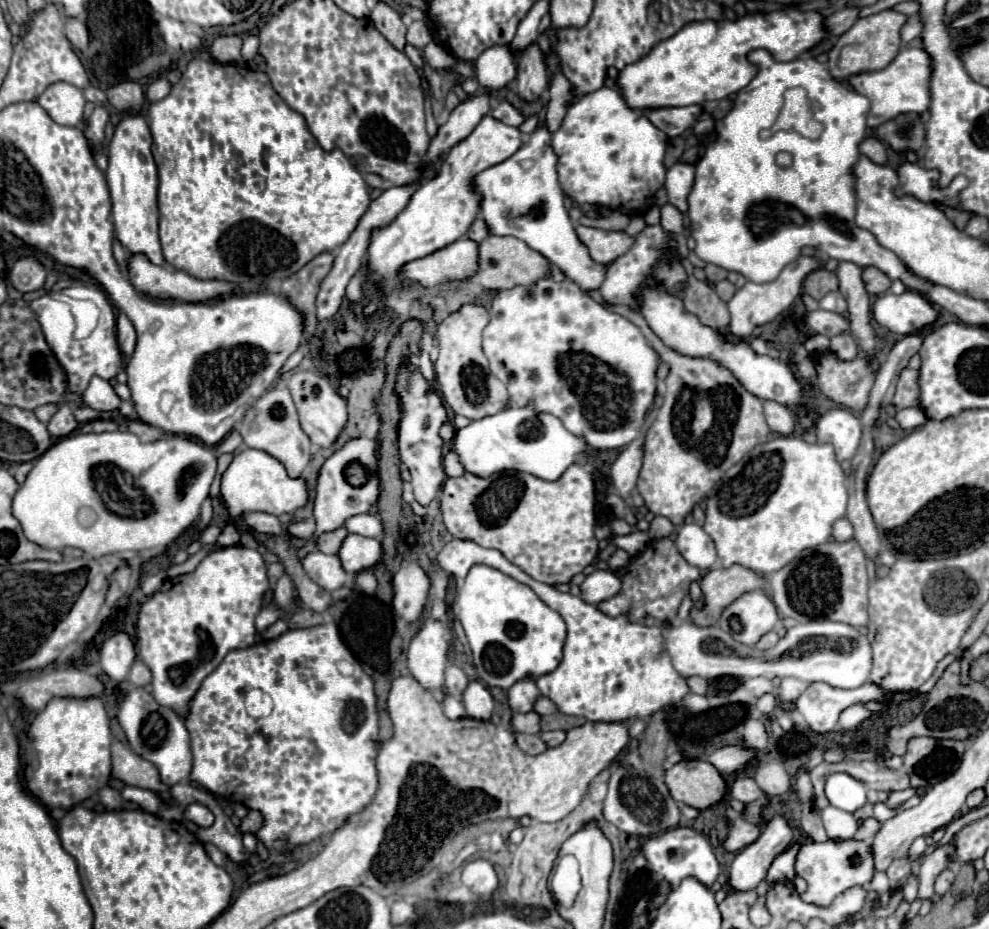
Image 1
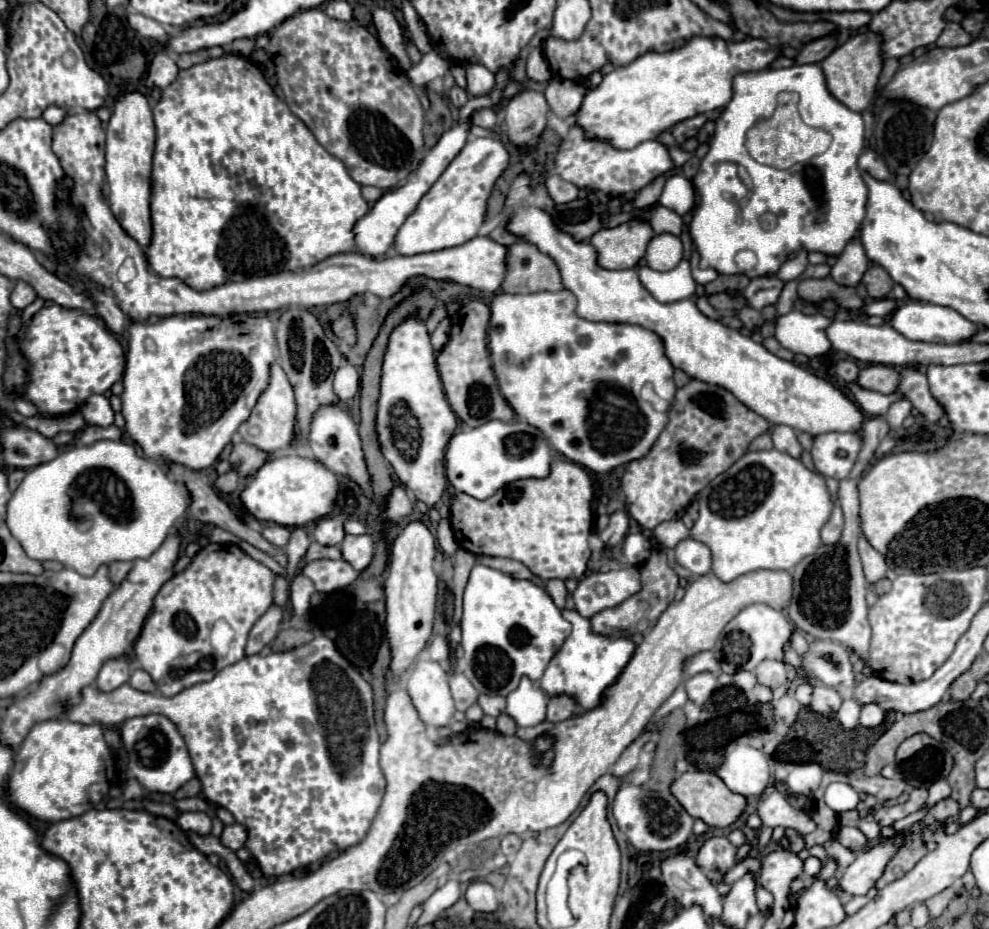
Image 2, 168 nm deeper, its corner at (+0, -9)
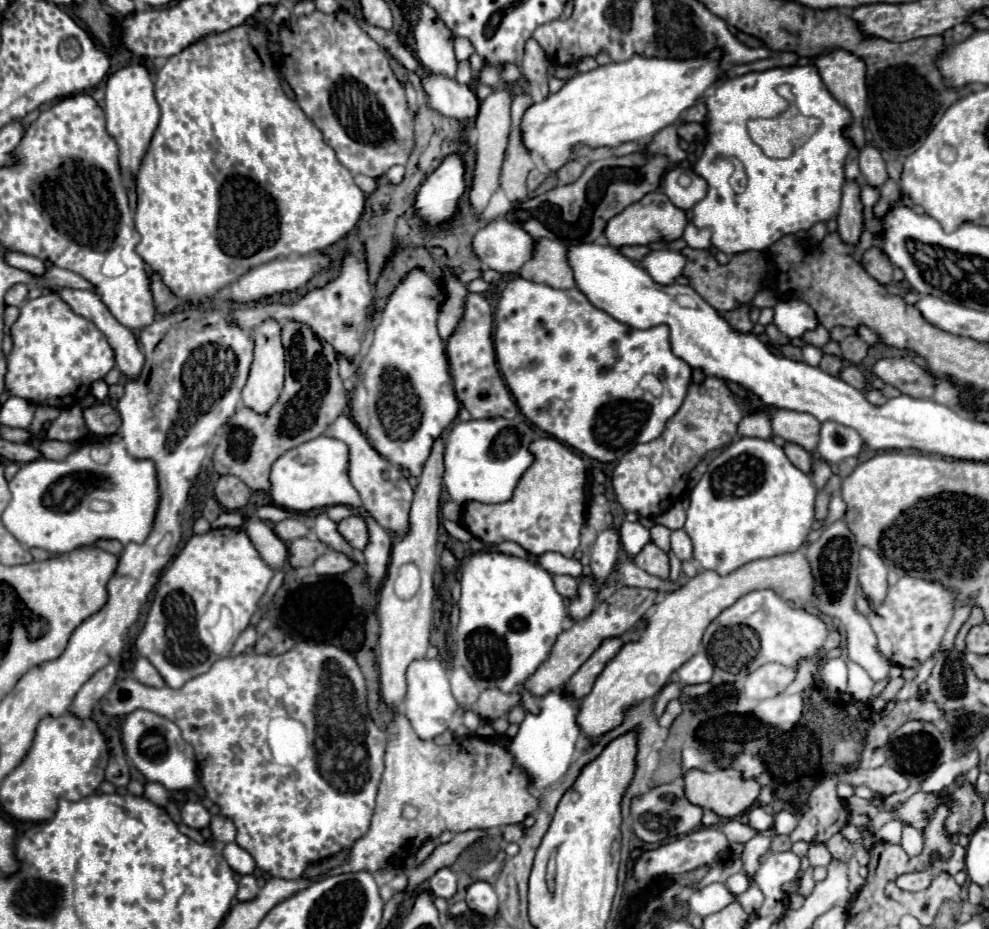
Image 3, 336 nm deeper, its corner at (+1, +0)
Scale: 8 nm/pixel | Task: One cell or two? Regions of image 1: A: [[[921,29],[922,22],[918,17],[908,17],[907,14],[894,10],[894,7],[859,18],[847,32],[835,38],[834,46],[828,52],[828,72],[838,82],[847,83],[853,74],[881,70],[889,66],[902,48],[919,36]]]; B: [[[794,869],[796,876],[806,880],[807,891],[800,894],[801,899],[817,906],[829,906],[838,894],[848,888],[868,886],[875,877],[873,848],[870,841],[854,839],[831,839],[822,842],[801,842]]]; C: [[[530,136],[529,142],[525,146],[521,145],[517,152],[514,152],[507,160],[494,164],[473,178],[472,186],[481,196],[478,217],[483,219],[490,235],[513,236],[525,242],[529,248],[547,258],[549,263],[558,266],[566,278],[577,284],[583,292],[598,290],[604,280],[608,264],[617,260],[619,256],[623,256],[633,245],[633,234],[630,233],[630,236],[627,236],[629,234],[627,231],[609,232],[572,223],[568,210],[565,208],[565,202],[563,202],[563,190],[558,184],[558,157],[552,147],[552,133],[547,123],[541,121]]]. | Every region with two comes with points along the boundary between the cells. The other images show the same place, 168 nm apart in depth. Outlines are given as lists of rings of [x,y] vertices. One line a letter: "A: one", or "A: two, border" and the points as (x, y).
A: two, border (908, 17), (900, 30), (900, 38), (906, 44)
B: one
C: two, border (575, 224), (573, 227), (574, 232), (588, 251), (588, 254), (595, 261), (606, 266)

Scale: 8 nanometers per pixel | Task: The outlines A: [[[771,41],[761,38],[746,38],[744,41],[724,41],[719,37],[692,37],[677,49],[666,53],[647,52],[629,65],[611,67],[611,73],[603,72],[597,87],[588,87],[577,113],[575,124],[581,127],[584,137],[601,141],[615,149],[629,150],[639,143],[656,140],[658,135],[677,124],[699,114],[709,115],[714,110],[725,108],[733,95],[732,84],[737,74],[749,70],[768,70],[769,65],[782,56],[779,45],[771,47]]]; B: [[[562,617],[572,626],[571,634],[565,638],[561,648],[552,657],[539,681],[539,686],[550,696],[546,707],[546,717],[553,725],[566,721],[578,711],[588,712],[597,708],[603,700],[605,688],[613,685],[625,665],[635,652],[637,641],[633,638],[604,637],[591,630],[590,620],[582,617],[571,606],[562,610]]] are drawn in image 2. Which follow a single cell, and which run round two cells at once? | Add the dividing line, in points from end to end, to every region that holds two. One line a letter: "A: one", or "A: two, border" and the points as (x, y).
A: one
B: two, border (550, 696), (565, 694), (577, 705), (579, 710)

